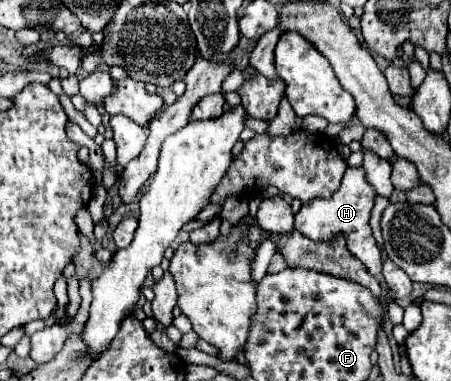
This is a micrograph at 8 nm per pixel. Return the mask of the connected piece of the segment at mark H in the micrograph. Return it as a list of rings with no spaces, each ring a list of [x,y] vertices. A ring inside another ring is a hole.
[[[347,167],[345,175],[343,175],[343,181],[341,181],[341,187],[339,187],[337,193],[333,193],[331,199],[313,199],[313,201],[303,203],[303,207],[295,215],[295,229],[301,235],[309,237],[311,241],[331,241],[333,237],[343,235],[345,241],[347,241],[349,253],[353,253],[353,257],[357,257],[369,269],[369,273],[373,273],[373,277],[377,277],[379,285],[385,289],[389,319],[391,319],[393,325],[399,325],[403,321],[403,309],[391,297],[391,291],[389,291],[387,281],[385,281],[383,271],[381,271],[381,251],[377,249],[375,239],[371,235],[371,227],[369,227],[369,217],[371,217],[373,203],[375,203],[375,191],[365,181],[363,167]]]

